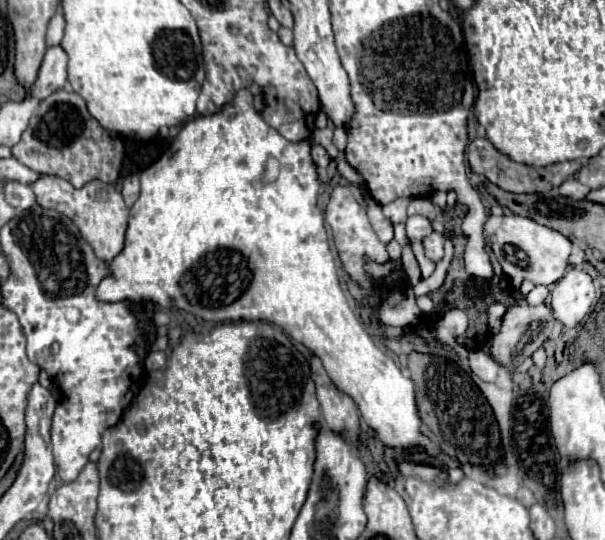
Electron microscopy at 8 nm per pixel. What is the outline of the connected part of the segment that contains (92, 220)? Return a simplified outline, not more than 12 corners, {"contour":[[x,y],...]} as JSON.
{"contour":[[41,174],[37,204],[71,218],[97,258],[121,250],[129,208],[113,184]]}

